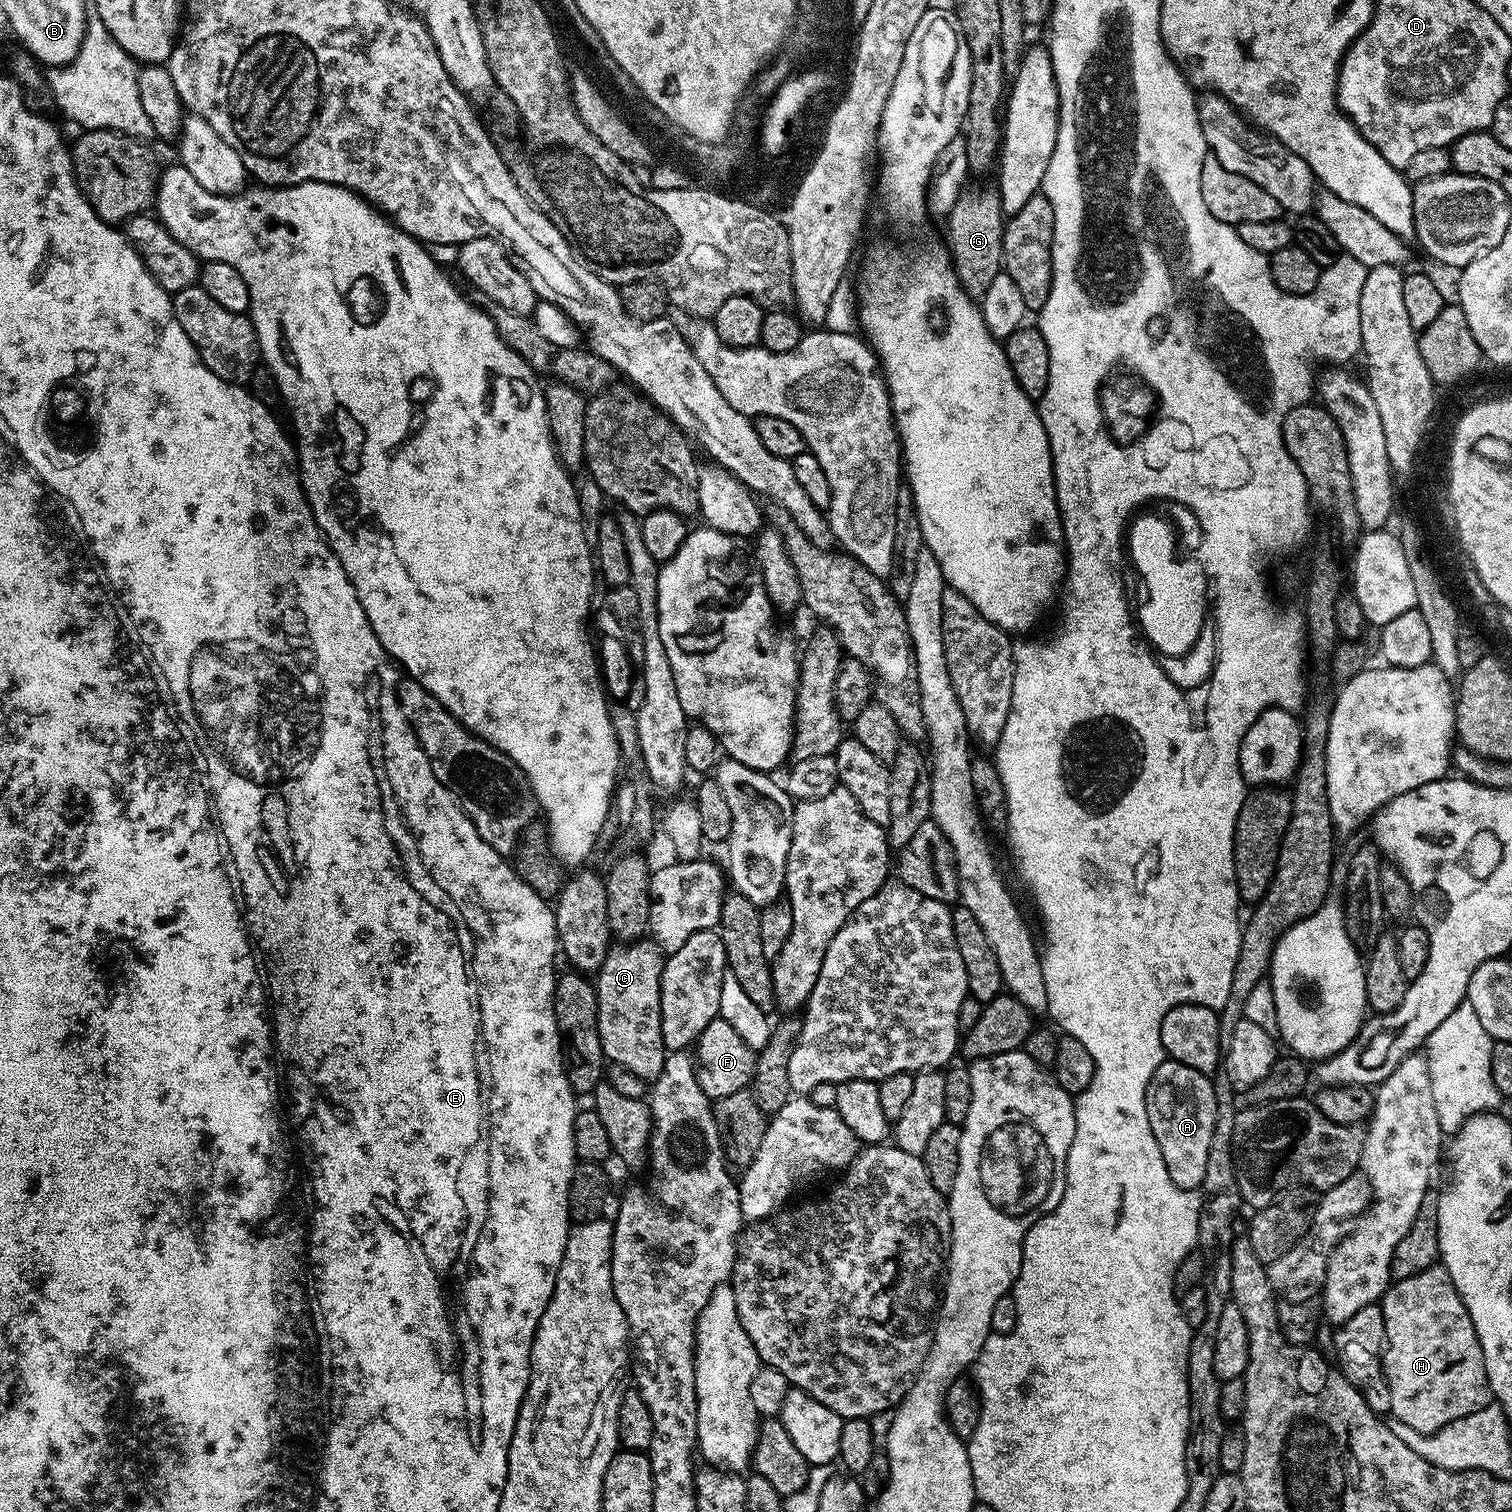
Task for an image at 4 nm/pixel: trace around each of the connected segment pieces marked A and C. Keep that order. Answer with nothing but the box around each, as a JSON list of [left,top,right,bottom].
[[1146,1058,1218,1189],[595,939,666,1082]]

